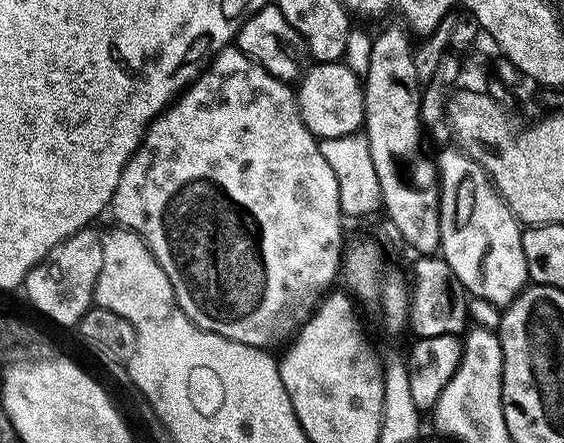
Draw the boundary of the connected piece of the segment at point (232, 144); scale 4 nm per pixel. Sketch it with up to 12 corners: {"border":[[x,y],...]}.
{"border":[[235,47],[110,213],[200,329],[284,347],[342,271],[339,181]]}

